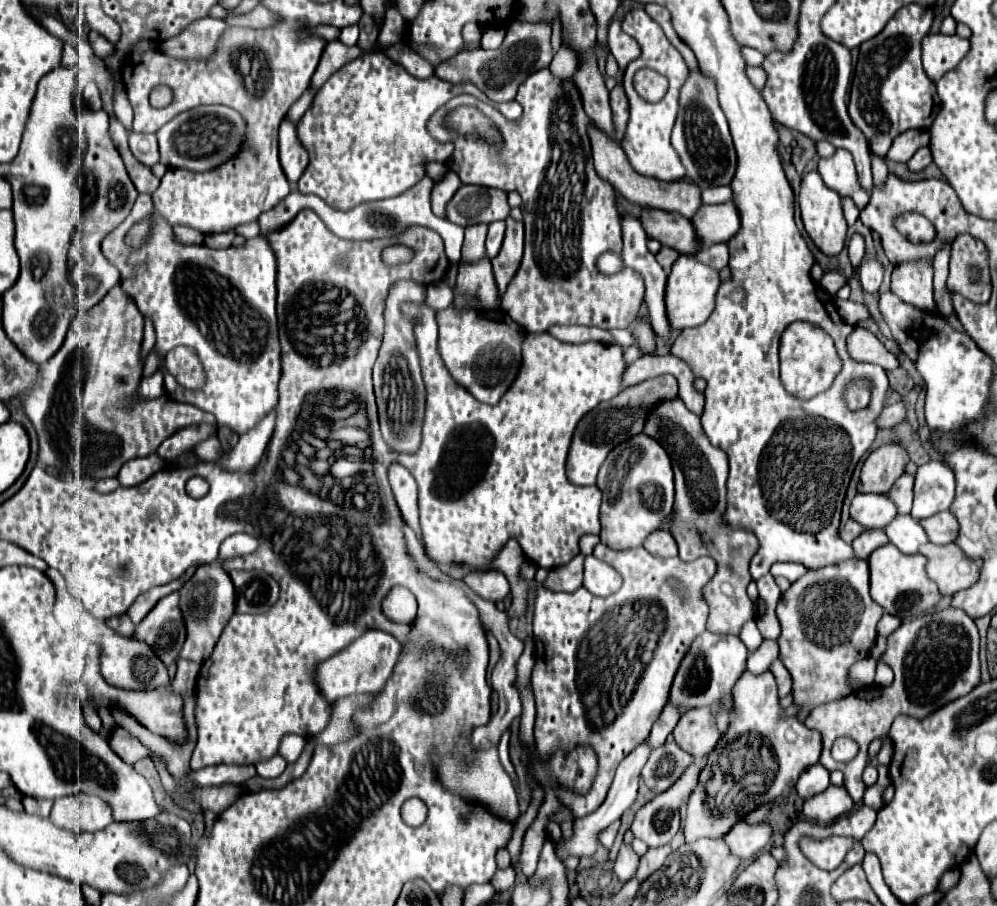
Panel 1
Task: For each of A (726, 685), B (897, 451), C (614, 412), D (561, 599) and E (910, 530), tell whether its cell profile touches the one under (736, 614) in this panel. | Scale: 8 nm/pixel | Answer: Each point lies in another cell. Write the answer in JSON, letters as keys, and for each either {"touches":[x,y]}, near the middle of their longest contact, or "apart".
{"A":{"touches":[721,633]},"B":"apart","C":{"touches":[657,407]},"D":{"touches":[707,581]},"E":"apart"}

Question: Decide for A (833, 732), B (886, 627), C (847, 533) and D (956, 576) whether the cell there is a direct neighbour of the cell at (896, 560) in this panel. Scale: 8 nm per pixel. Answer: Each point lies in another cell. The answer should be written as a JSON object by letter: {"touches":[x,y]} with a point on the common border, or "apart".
{"A":{"touches":[921,615]},"B":{"touches":[893,615]},"C":"apart","D":{"touches":[927,573]}}

